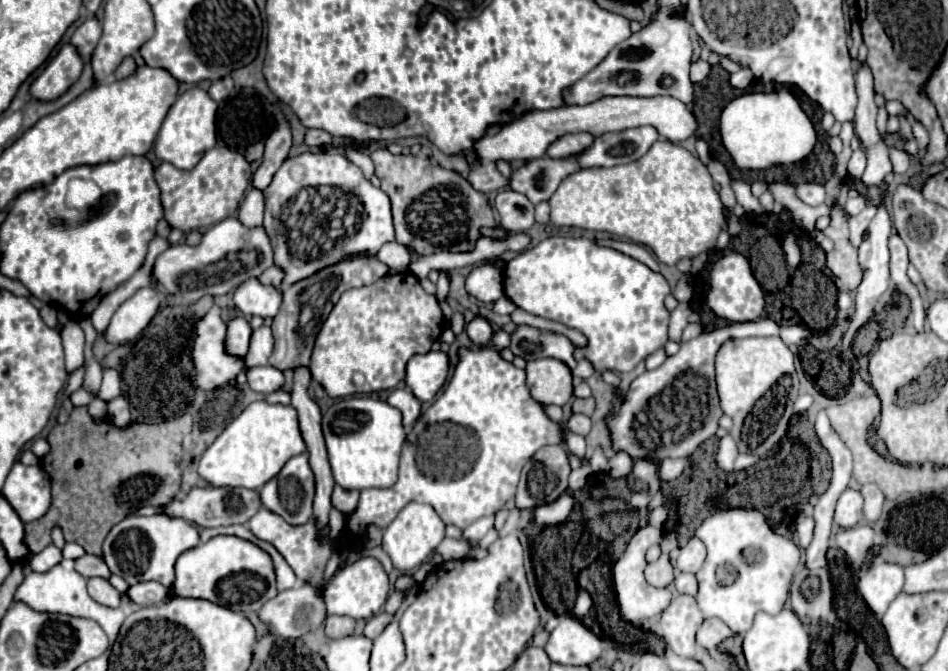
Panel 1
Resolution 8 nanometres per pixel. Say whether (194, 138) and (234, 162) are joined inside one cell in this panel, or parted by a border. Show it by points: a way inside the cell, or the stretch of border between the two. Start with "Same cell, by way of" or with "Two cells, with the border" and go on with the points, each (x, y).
Two cells, with the border (162, 161), (169, 162), (169, 164), (181, 170), (192, 170), (211, 148), (219, 144)

